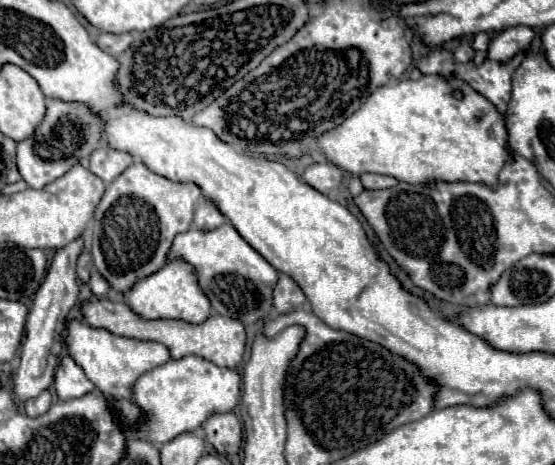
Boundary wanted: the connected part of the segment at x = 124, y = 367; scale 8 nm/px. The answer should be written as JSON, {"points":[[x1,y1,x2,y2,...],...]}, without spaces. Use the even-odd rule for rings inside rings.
{"points":[[79,320,71,322,67,330,67,348,71,358,85,370,87,378,95,384,95,388,99,388,103,394,121,396,121,398,129,396,129,384,133,384,137,376,143,376,145,372,169,360,169,350,163,344,123,338,107,330,93,330,81,324]]}

